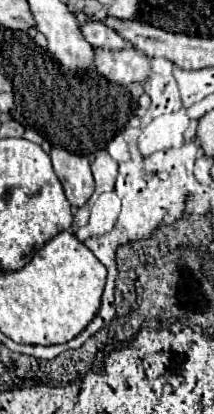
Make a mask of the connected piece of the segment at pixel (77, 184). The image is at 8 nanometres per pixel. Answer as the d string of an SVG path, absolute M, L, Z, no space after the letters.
M52 147L50 159L58 179L62 181L62 187L70 205L82 207L94 193L94 177L90 173L88 159L58 147Z

